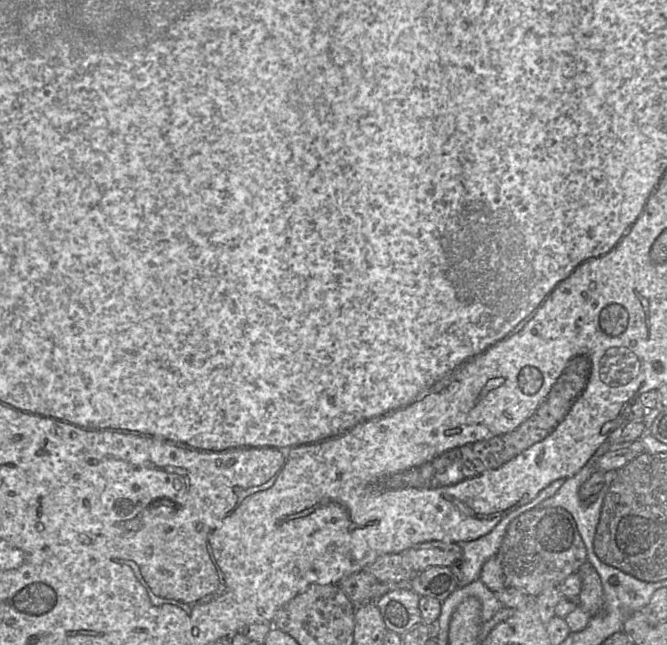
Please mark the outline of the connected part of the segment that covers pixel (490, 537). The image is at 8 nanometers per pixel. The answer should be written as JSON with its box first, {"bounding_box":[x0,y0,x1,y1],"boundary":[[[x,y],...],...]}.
{"bounding_box":[457,479,566,587],"boundary":[[[566,479],[553,481],[540,491],[532,501],[518,507],[502,518],[501,521],[486,535],[473,541],[457,543],[462,548],[463,561],[463,573],[462,578],[458,582],[458,587],[464,587],[469,583],[478,580],[483,565],[499,552],[509,524],[522,513],[534,508],[543,500],[554,496],[565,481]]]}

